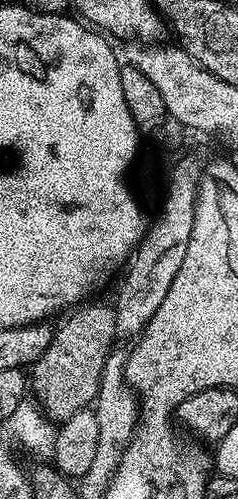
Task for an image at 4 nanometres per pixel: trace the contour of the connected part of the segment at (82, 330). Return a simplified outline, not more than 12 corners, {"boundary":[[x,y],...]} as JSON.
{"boundary":[[114,304],[66,314],[29,373],[43,414],[94,406],[116,342]]}

